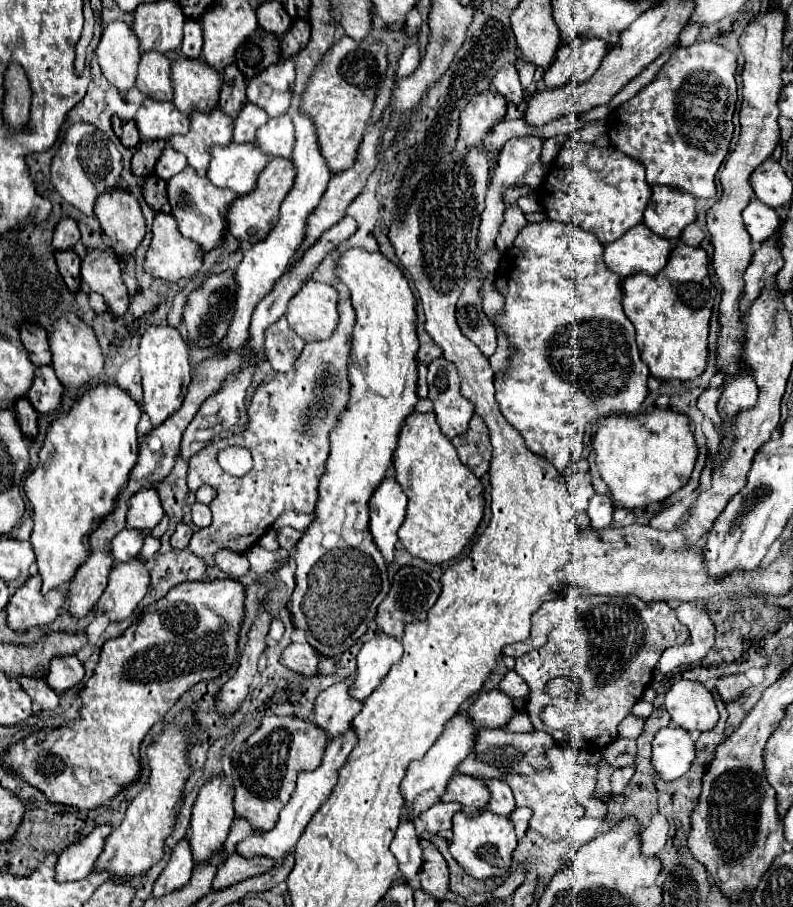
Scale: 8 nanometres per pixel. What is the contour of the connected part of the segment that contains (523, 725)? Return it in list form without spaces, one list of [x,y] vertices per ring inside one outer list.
[[[515,713],[515,717],[509,721],[509,725],[505,725],[505,729],[517,731],[517,733],[535,731],[535,729],[533,729],[533,723],[529,721],[529,715],[527,715],[527,713]]]

